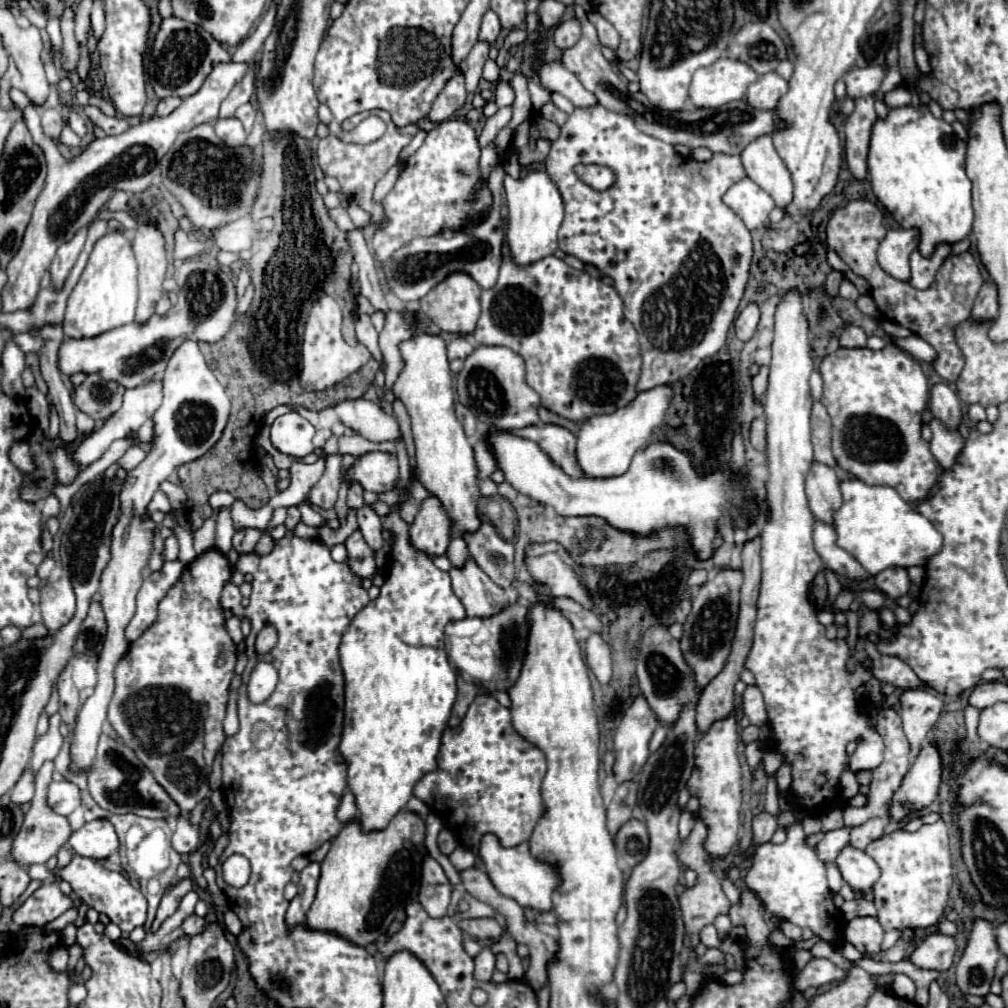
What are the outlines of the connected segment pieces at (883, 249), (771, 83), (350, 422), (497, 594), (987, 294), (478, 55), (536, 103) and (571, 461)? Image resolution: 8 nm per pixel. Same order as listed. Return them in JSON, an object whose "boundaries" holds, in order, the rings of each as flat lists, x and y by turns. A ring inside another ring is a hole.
{"boundaries":[[[889,230,879,244,877,260,879,266,897,280,909,280,909,254,917,248,919,234,917,230]],[[777,72,763,74,755,84,749,86,747,102,757,110,775,110,779,98,787,92,787,88,789,84]],[[357,398,345,400,335,406,335,412,357,434,371,442,397,442,401,440,399,422,395,416,383,412,383,408,371,400]],[[469,558,463,568,451,568,449,574,453,582,453,592,465,604,469,618,489,618,501,612,501,608,507,608,516,602,529,605,529,602,523,602,515,589,505,592,495,582,491,582,489,576,473,562,473,558]],[[987,282,979,290,979,296,971,310,971,318,975,322,987,322,995,316,997,316,997,288,991,282]],[[479,40,469,56,463,60,463,76,465,76,465,86,467,86,467,92,475,92,479,80,481,80,481,70,483,70,483,64,487,60,487,54,489,54,489,48,491,44,485,44,485,40]],[[531,77,527,78,528,87,531,94,531,102,533,102,533,108,539,110,547,100,549,100,549,92,546,89,539,89,534,85]],[[549,424,549,426,527,426,527,428,521,428,513,434,537,442,569,476,573,476,573,478,585,476,581,472,581,468,577,468,577,458,575,458,577,436,573,432,569,432,567,428,553,426,553,424]]]}

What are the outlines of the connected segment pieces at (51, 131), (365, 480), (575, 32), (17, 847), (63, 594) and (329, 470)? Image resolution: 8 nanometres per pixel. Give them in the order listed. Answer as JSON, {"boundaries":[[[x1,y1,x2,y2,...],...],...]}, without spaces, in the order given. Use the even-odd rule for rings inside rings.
{"boundaries":[[[45,108,43,114,41,114,41,126,43,126,45,136,49,136,51,140,59,140,59,134,61,134,61,130,65,126,59,108,53,108,53,110]],[[369,452,357,458,353,468,347,472,349,482,357,480,369,492,389,492,397,488,399,464,393,454]],[[577,18,565,20,565,22,561,22,561,24,555,26,553,40,555,40,555,46,557,46,557,48,569,48,569,46,573,46,579,38,581,38,581,24,579,24]],[[47,762,43,766,43,770,39,770,39,776,37,776,37,782,35,782,35,798,31,800,31,808,29,812,25,814,25,822,13,842,13,860,23,864,25,868,31,866,31,864,45,864,51,856,55,856,59,852,61,846,67,844,69,836,73,834,73,828,69,824,69,820,61,814,55,814,53,808,47,804,47,786,51,782,51,772,53,772,53,764]],[[59,578,55,582,47,582,41,588,41,614,43,624,49,632,57,632,57,628,65,626,75,614,75,594,69,584,69,578]],[[329,454,325,460,325,472,321,480,311,488,309,500,313,506,319,508,333,508,337,500,337,490,341,484,341,454]]]}

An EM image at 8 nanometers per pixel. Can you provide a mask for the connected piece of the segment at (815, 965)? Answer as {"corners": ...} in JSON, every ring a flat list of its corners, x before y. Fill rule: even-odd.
{"corners":[[815,958,811,960,795,978,795,988,801,992,809,986,823,986,823,984,831,984,831,982,841,982,849,976,849,970,843,970,839,966,835,966,831,960,827,958]]}

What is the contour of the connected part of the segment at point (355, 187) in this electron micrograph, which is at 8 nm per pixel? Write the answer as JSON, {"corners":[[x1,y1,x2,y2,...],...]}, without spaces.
{"corners":[[389,122,385,136,373,144,367,144,367,146,345,144,335,136,327,136,327,138,321,138,321,142,317,146,319,166,325,172,325,176,333,176,339,180,341,190,349,196,351,202,359,204,361,208,365,208,373,216,373,224,381,224,385,220,385,214,383,214,381,204,375,204,371,200,373,188,387,174,387,170,397,164,397,156,399,156,401,148,407,146,415,134,417,134,417,126,413,126,413,124,405,126,405,128,397,128,395,124]]}

